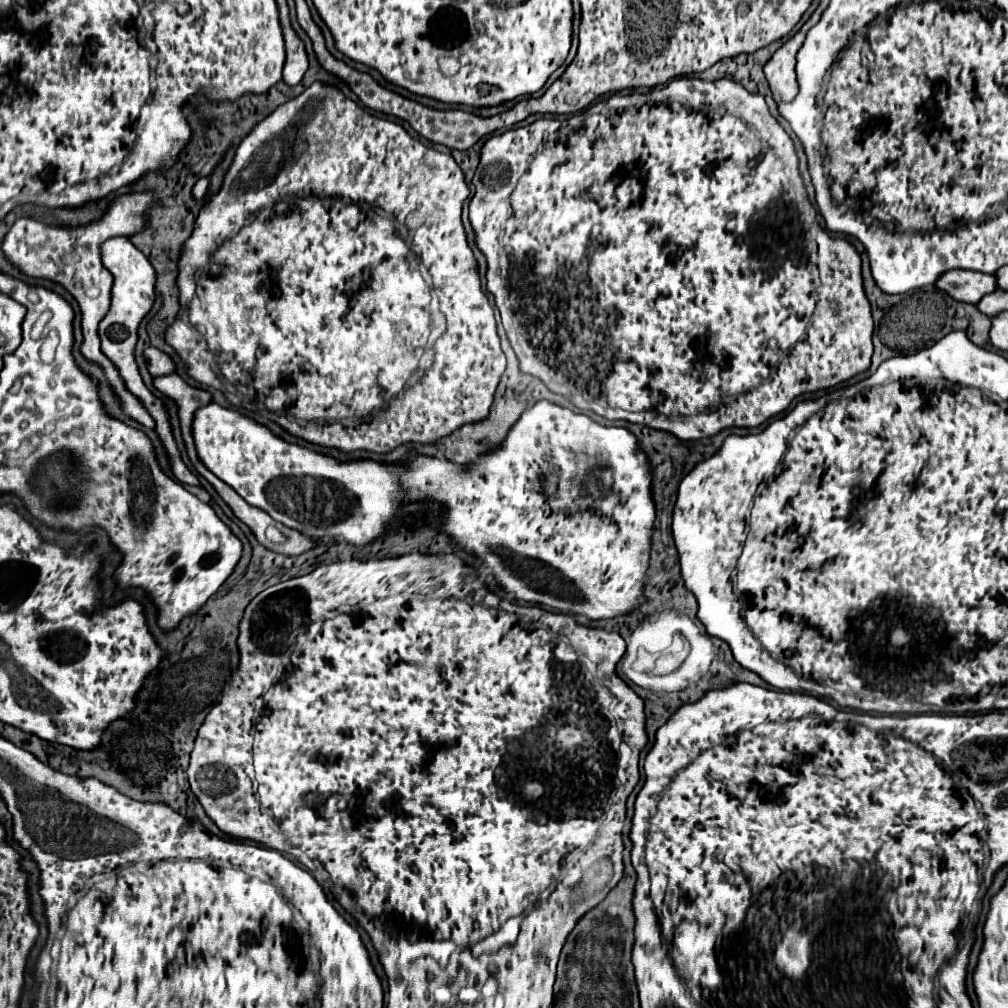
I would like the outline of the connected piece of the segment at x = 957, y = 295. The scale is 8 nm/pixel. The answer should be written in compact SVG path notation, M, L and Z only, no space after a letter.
M953 269L941 275L935 285L941 291L947 291L955 301L977 305L977 301L981 301L985 295L997 291L997 277L979 271Z

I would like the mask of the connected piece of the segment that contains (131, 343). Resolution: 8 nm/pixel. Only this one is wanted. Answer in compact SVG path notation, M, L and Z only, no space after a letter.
M115 237L105 241L105 245L101 247L101 259L105 261L105 267L113 273L113 301L111 301L111 309L109 313L103 317L103 321L99 323L99 337L101 337L101 349L105 349L105 355L109 355L109 359L113 359L113 363L117 365L119 373L125 377L125 385L129 385L129 389L133 389L133 393L137 393L137 397L141 397L141 401L145 401L145 405L149 405L149 413L153 413L153 419L157 421L157 433L159 439L165 445L165 451L171 459L171 467L175 477L185 483L185 485L201 485L199 479L187 469L187 465L181 461L179 449L175 445L175 437L173 437L173 429L171 429L171 421L169 421L169 411L163 403L163 399L155 397L149 387L143 383L143 377L139 373L137 361L135 361L135 345L139 341L137 329L141 325L141 321L145 319L145 315L151 311L153 303L155 303L155 283L157 283L157 273L153 269L153 265L149 263L149 259L127 239L127 237Z

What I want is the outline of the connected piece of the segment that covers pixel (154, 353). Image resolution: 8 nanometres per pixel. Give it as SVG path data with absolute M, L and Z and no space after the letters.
M147 347L145 349L145 357L149 361L149 373L153 377L163 377L163 375L171 375L175 371L175 361L173 357L169 357L165 351L159 351L155 347Z

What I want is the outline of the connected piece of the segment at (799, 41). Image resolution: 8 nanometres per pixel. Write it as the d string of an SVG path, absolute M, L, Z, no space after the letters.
M819 11L787 41L783 43L773 55L771 59L765 63L763 71L765 77L769 81L769 87L773 91L773 99L779 101L791 101L797 95L797 81L795 81L795 55L801 49L807 31L811 29L813 23L817 23L815 19L819 17Z

